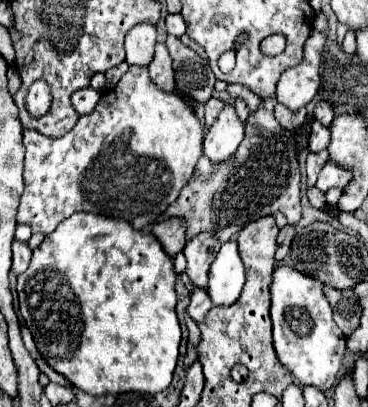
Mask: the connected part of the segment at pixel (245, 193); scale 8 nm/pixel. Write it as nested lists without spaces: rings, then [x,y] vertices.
[[[272,96],[262,100],[256,112],[250,112],[246,120],[246,136],[226,164],[214,164],[202,156],[180,196],[174,200],[174,204],[170,204],[170,208],[166,208],[164,216],[156,218],[154,222],[180,218],[180,222],[186,226],[188,240],[198,232],[214,232],[222,242],[232,240],[240,232],[242,224],[274,212],[282,212],[287,224],[298,224],[302,218],[302,208],[296,140],[290,130],[276,122],[274,104],[276,98]]]

